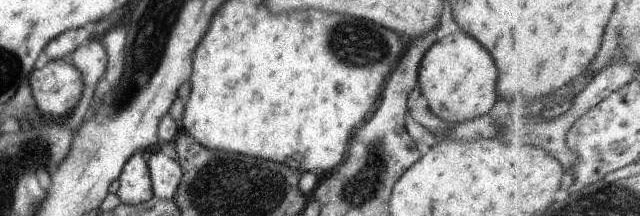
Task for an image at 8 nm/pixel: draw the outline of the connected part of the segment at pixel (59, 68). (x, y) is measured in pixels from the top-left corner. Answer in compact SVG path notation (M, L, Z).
M63 59L48 60L41 69L32 69L27 85L40 114L62 116L73 110L83 90L81 73Z

